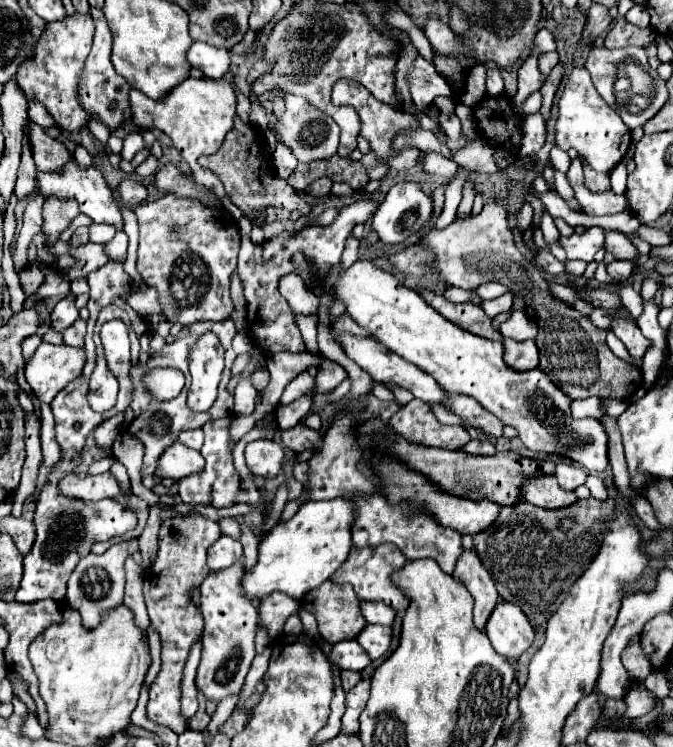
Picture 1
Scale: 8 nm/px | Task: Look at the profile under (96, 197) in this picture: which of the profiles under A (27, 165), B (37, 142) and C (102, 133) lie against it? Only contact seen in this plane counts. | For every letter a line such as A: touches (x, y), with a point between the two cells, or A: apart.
A: touches (36, 181)
B: touches (55, 172)
C: apart

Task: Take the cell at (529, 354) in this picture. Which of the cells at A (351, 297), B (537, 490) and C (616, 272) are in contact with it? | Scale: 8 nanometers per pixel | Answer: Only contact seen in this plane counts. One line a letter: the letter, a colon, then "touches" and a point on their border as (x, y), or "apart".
A: touches (512, 367)
B: apart
C: apart

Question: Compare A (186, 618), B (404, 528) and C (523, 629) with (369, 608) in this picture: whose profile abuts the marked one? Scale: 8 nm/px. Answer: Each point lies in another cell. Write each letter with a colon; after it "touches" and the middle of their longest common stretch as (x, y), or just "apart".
A: apart
B: apart
C: apart

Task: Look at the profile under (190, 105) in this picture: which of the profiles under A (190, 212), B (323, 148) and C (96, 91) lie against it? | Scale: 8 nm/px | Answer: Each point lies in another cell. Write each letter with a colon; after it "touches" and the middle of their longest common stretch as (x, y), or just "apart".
A: apart
B: apart
C: touches (130, 104)

